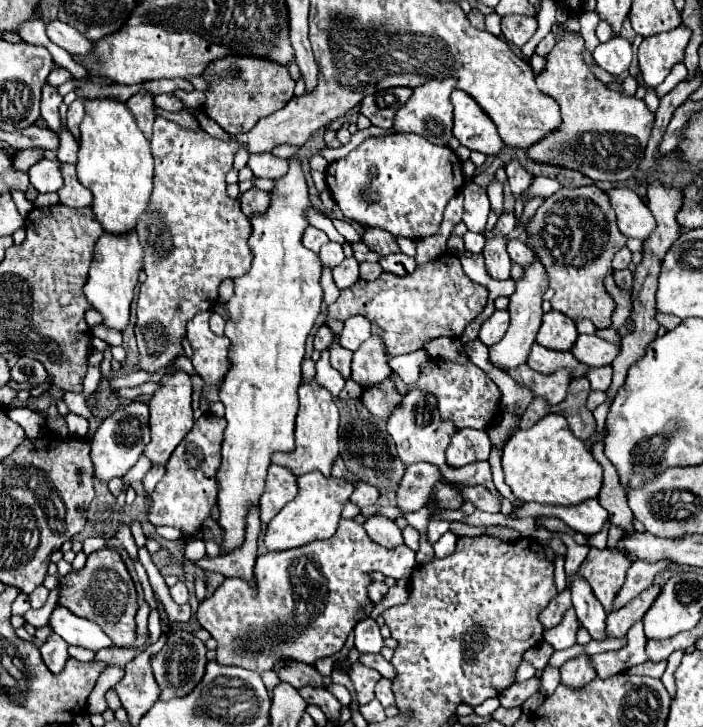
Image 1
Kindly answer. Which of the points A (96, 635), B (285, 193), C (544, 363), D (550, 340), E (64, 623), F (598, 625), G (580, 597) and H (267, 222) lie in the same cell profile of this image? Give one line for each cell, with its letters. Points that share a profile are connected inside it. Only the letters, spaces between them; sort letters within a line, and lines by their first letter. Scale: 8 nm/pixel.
A E
B H
C
D
F G

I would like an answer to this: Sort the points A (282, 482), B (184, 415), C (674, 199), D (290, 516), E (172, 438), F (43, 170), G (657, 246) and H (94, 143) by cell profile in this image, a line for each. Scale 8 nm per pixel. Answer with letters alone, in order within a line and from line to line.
A
B E
C G
D
F
H

